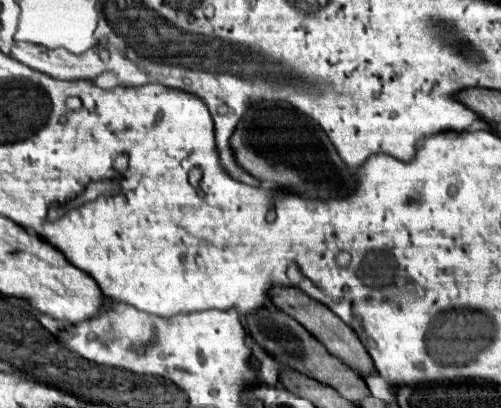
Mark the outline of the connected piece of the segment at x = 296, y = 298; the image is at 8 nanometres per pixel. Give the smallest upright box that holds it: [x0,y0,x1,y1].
[269,284,375,374]

